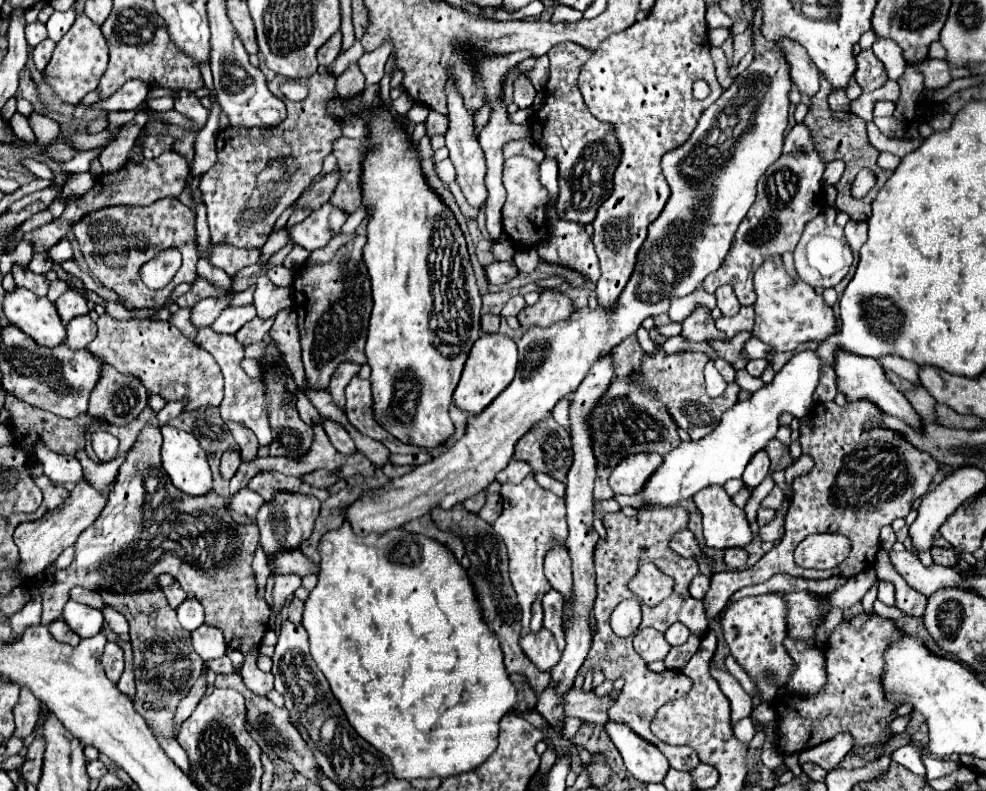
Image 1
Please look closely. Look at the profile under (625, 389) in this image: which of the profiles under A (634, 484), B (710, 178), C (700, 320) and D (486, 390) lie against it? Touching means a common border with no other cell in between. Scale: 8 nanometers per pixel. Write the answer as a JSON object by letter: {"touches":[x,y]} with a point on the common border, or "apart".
{"A":{"touches":[626,457]},"B":{"touches":[622,340]},"C":"apart","D":"apart"}

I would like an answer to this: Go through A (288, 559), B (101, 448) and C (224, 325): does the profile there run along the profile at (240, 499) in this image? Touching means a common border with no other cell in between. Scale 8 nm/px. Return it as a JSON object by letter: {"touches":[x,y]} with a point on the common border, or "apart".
{"A":"apart","B":"apart","C":"apart"}

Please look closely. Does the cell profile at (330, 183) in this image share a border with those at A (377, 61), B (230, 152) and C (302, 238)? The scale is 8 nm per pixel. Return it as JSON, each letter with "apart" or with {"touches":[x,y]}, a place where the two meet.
{"A":"apart","B":{"touches":[302,193]},"C":{"touches":[321,206]}}

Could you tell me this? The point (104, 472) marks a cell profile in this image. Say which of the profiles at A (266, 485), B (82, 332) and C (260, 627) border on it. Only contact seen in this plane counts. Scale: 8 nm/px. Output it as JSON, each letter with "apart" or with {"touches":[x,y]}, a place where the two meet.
{"A":"apart","B":"apart","C":{"touches":[120,465]}}

